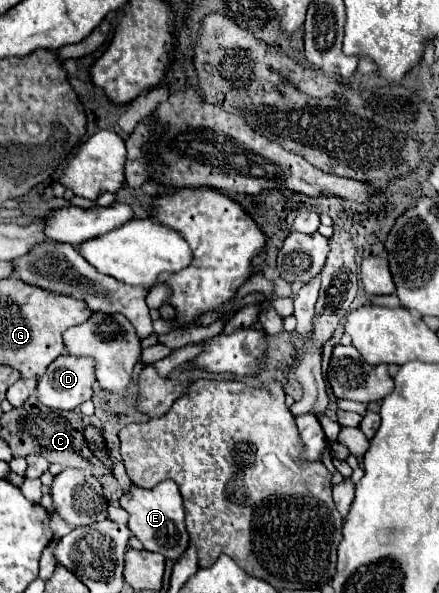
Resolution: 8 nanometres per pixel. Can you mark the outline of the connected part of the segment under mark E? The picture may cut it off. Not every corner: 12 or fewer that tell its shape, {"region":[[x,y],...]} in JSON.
{"region":[[177,484],[131,486],[121,506],[149,552],[189,546]]}

